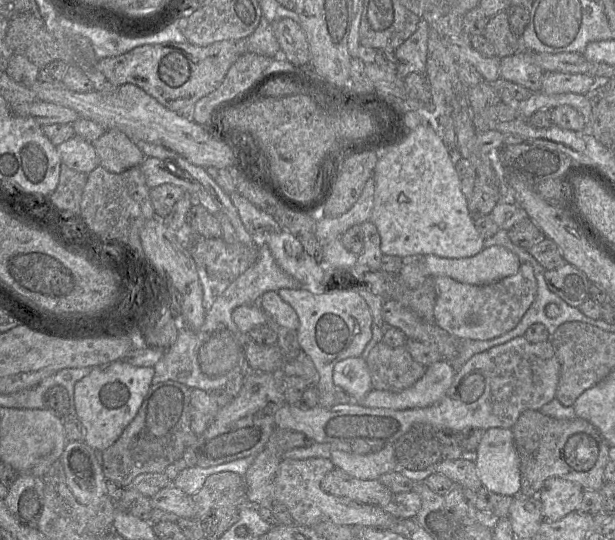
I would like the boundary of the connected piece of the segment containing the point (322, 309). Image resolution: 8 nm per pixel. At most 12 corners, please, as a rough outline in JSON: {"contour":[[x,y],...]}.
{"contour":[[278,290],[332,407],[337,362],[359,357],[373,318],[354,290]]}

